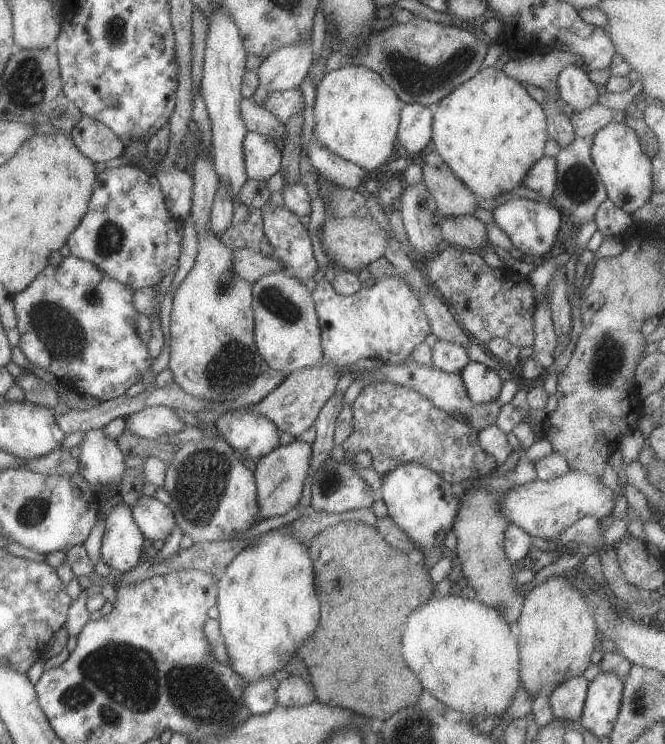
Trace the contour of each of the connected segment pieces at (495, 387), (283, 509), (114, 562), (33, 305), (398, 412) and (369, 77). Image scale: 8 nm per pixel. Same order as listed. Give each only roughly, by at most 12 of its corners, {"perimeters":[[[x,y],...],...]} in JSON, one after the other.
{"perimeters":[[[470,361],[461,372],[468,396],[477,403],[498,401],[500,375]],[[295,440],[256,462],[258,518],[298,506],[313,446]],[[122,501],[107,517],[101,558],[122,573],[144,558],[143,532]],[[67,256],[13,297],[19,347],[109,401],[149,371],[130,287]],[[370,383],[341,447],[455,485],[500,464],[416,389]],[[364,65],[324,74],[313,134],[370,174],[396,155],[400,99]]]}

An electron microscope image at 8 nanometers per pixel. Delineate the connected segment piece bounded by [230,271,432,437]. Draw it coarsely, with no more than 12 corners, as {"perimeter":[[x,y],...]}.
{"perimeter":[[399,271],[312,296],[320,366],[287,373],[256,411],[297,437],[314,426],[342,367],[403,363],[431,332]]}

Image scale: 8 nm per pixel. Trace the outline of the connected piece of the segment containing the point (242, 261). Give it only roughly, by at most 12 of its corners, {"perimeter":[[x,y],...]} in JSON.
{"perimeter":[[233,251],[234,274],[248,282],[283,270],[278,258]]}

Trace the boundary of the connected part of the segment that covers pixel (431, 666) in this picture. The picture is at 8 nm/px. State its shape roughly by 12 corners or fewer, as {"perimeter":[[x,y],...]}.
{"perimeter":[[434,596],[404,626],[423,688],[503,716],[519,642],[476,598]]}

